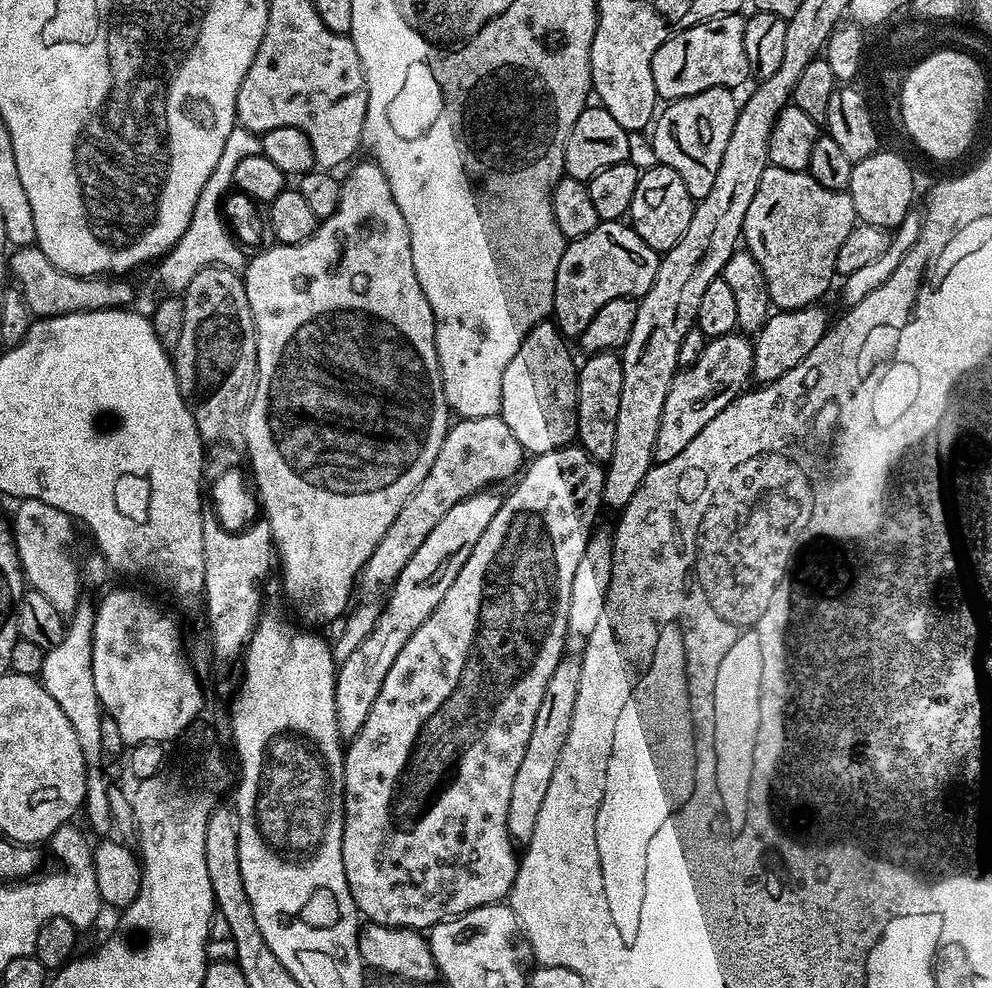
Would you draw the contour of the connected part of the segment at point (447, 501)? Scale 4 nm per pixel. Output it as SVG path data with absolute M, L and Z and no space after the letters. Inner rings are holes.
M499 414L486 418L457 419L448 429L438 450L438 458L434 458L434 466L430 466L426 478L422 478L410 498L406 498L402 510L398 510L398 518L394 518L394 522L390 522L390 530L382 534L382 542L374 546L374 552L360 571L359 587L364 587L368 592L376 592L380 584L393 584L402 566L410 562L414 550L422 546L426 534L430 534L430 530L442 522L442 514L446 514L450 506L473 496L475 492L496 486L499 480L511 481L521 471L525 460L523 446L518 438L514 438L514 434L510 434L510 426L506 426Z

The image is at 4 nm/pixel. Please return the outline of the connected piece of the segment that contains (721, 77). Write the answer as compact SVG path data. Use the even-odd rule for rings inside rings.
M740 12L715 16L705 20L703 24L695 24L686 30L676 32L654 54L650 65L650 79L656 95L661 101L671 102L681 100L694 94L702 94L702 90L711 88L739 89L743 80L749 79L748 63L746 62L746 26L745 17Z

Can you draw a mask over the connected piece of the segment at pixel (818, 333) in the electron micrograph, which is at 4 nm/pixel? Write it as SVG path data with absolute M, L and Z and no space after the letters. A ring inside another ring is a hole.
M820 306L773 311L754 336L752 371L755 383L768 384L794 370L794 366L798 366L798 362L802 362L810 354L810 350L814 350L814 346L818 346L829 327L830 319Z

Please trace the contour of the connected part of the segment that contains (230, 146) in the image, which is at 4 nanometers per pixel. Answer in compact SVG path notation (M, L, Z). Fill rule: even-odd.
M239 126L232 128L229 137L226 138L226 146L222 146L222 155L218 158L210 178L206 178L206 186L202 186L202 194L198 194L198 202L194 206L190 224L186 226L178 242L158 261L160 280L168 287L169 293L182 294L188 289L190 282L194 282L194 274L209 266L235 266L240 270L248 267L249 253L241 247L230 231L225 213L220 213L220 207L224 204L224 195L228 191L233 191L232 179L238 162L242 162L242 158L250 158L250 154L259 152L260 136L257 133Z

